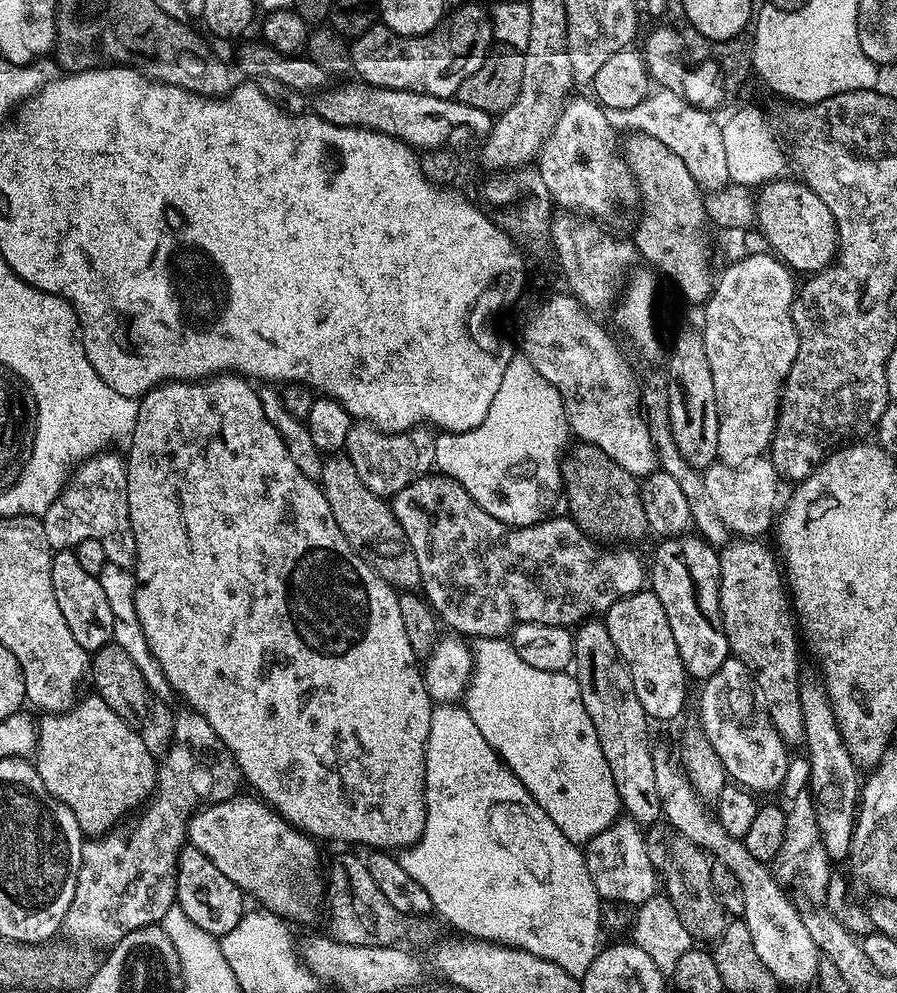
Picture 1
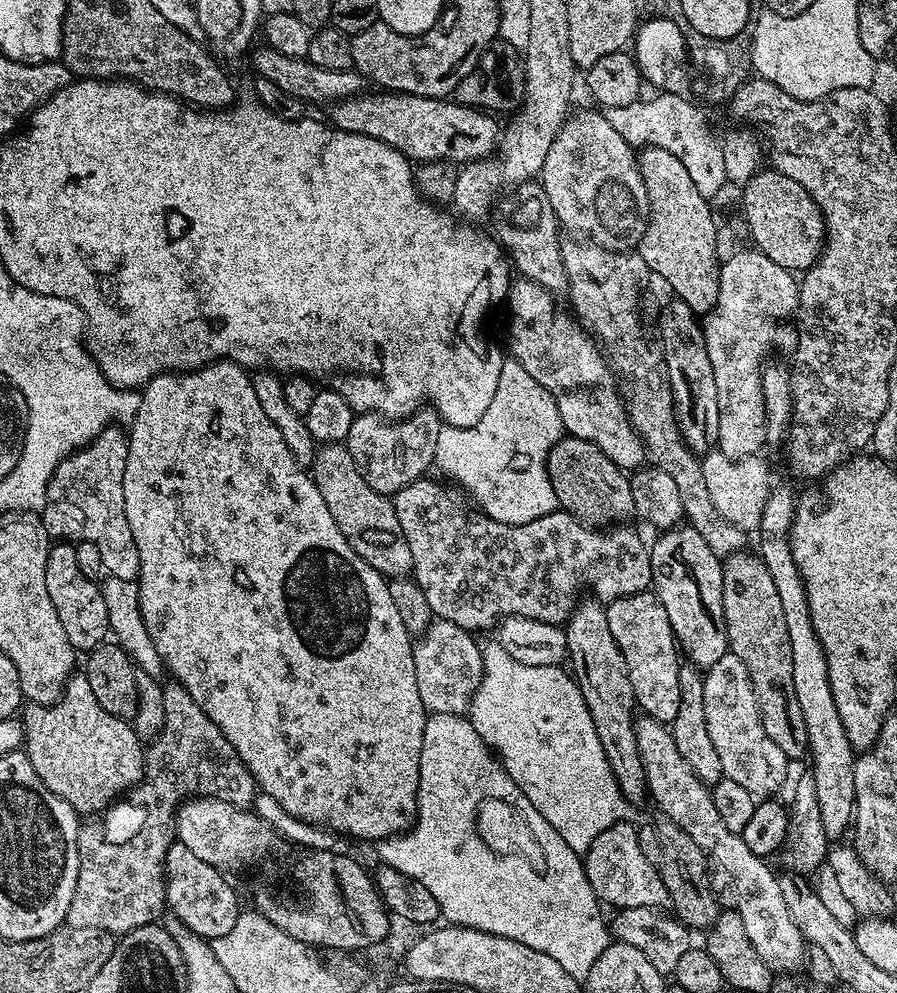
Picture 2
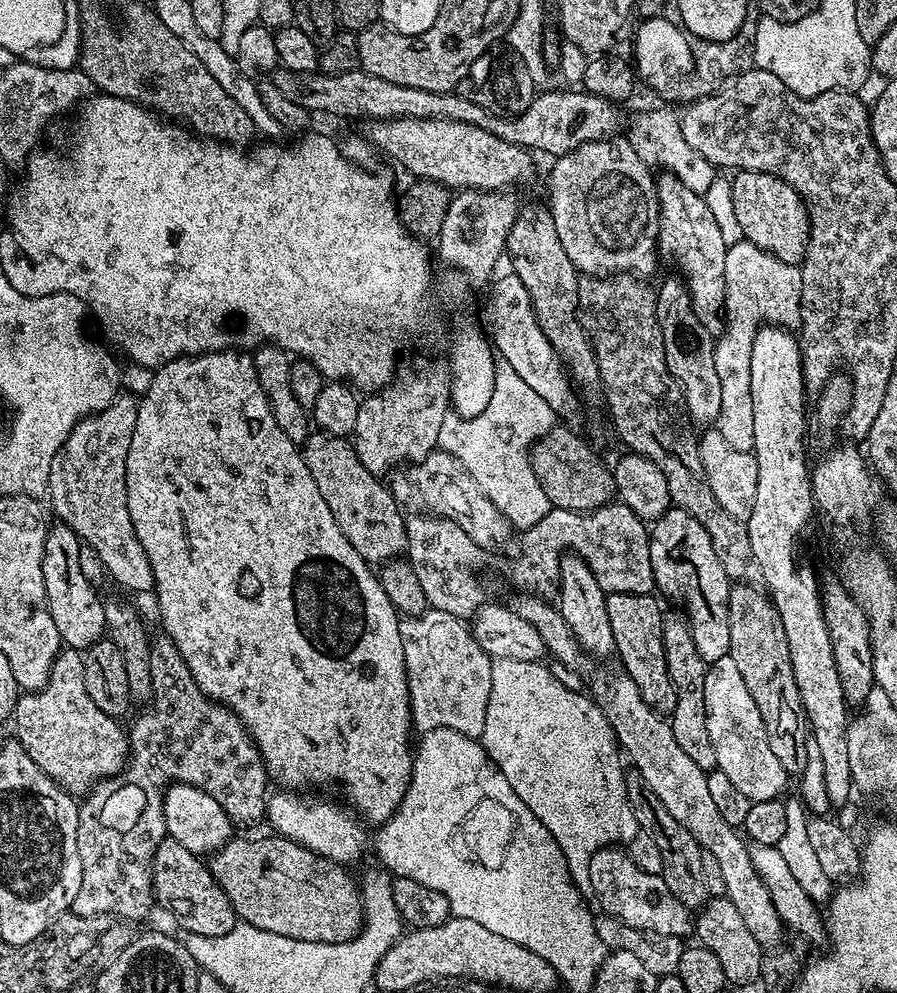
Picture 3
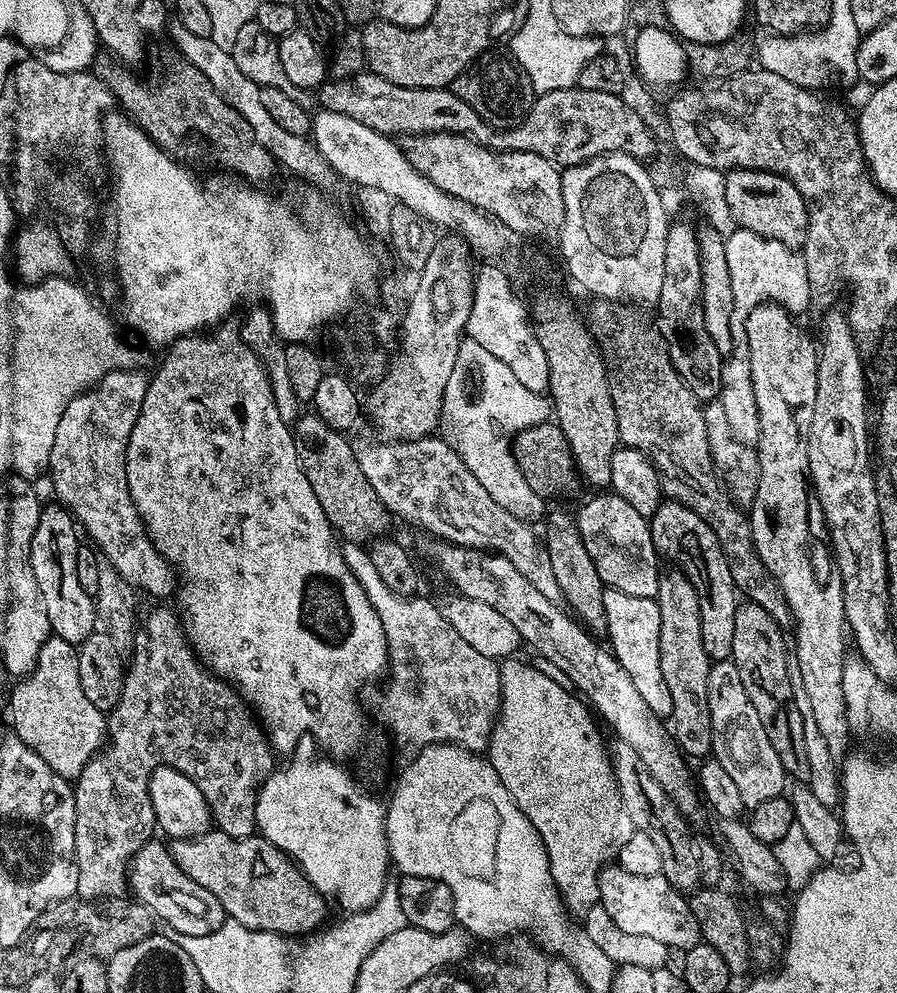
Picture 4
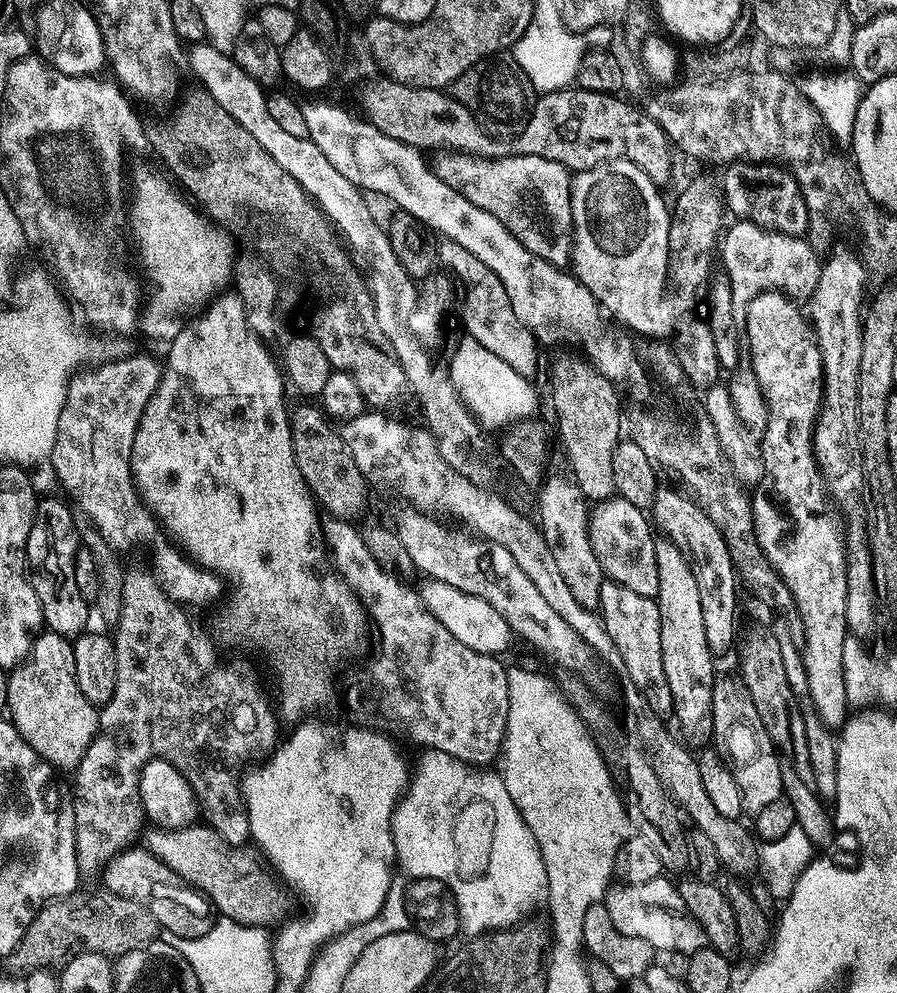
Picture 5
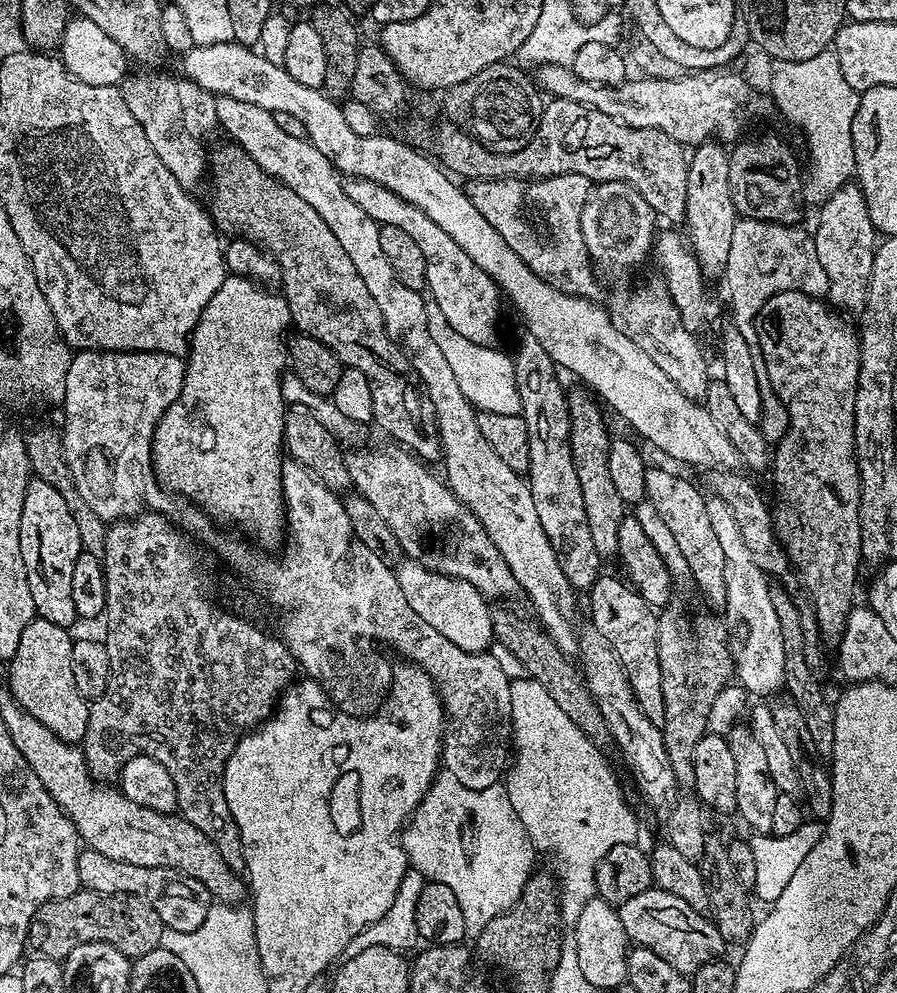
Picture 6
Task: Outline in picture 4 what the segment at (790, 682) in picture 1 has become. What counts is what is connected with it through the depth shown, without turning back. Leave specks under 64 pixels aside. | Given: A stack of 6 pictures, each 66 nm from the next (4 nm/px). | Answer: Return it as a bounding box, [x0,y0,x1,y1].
[730,603,810,782]

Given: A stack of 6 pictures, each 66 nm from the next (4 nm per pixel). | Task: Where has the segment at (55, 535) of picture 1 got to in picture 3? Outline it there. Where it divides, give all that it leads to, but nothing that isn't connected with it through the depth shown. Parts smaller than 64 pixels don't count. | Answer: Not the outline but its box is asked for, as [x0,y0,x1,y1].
[46,394,156,593]

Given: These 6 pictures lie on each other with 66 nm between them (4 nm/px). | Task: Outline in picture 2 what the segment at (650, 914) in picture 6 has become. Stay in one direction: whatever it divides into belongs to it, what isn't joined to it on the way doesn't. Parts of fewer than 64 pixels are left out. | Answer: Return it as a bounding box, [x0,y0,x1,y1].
[582,822,668,909]

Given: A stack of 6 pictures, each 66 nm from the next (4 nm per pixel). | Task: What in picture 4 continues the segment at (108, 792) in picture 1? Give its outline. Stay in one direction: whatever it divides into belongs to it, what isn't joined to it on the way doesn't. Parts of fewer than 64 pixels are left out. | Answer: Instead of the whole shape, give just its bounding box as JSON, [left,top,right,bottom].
[8,634,108,781]

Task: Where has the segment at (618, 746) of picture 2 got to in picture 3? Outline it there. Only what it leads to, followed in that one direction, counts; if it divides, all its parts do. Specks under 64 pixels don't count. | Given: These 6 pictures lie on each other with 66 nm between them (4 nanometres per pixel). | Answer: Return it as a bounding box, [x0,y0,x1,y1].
[558,554,616,662]

